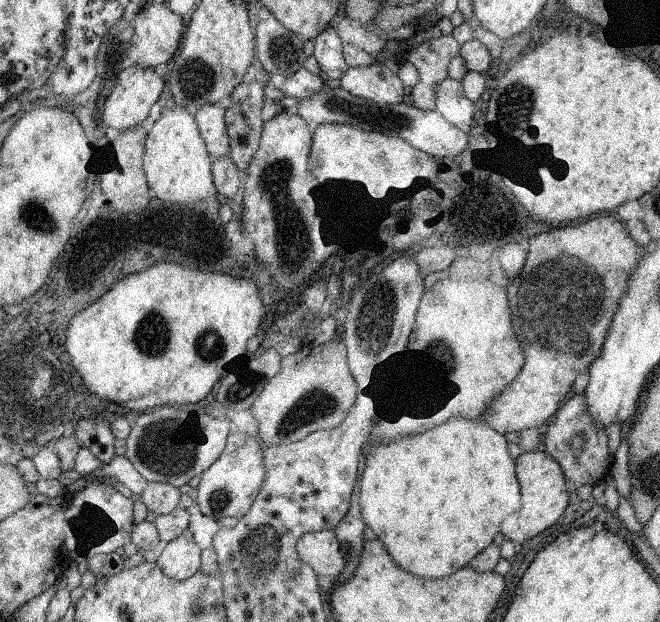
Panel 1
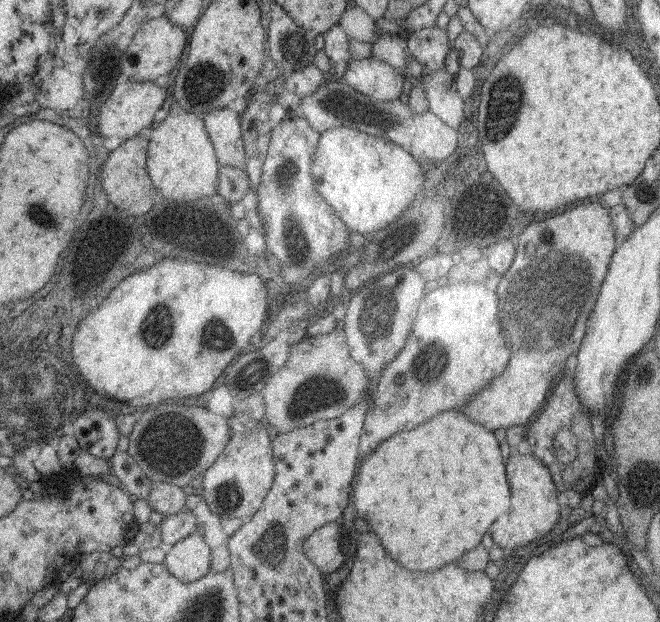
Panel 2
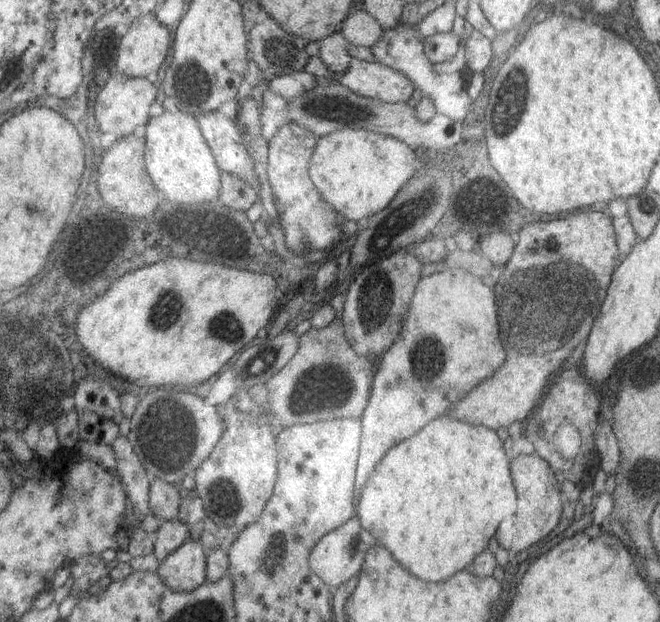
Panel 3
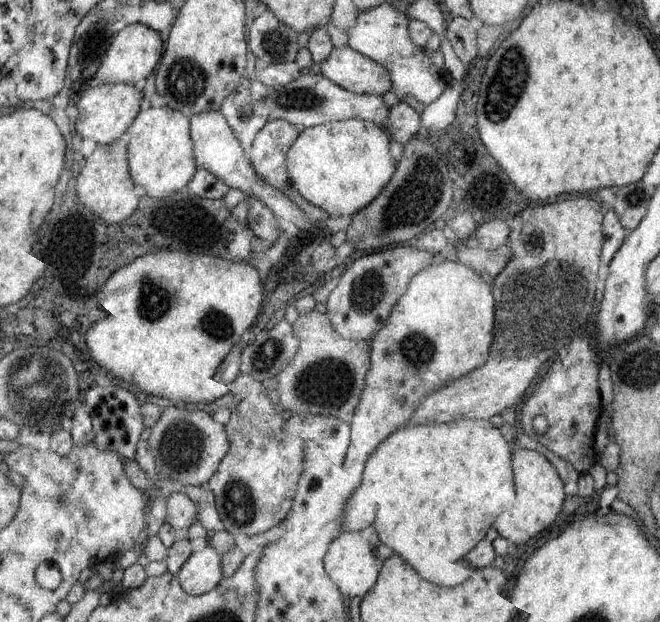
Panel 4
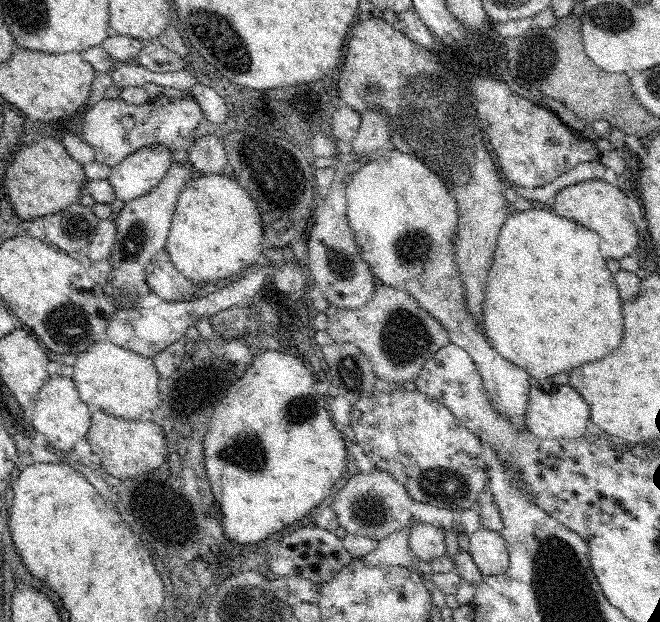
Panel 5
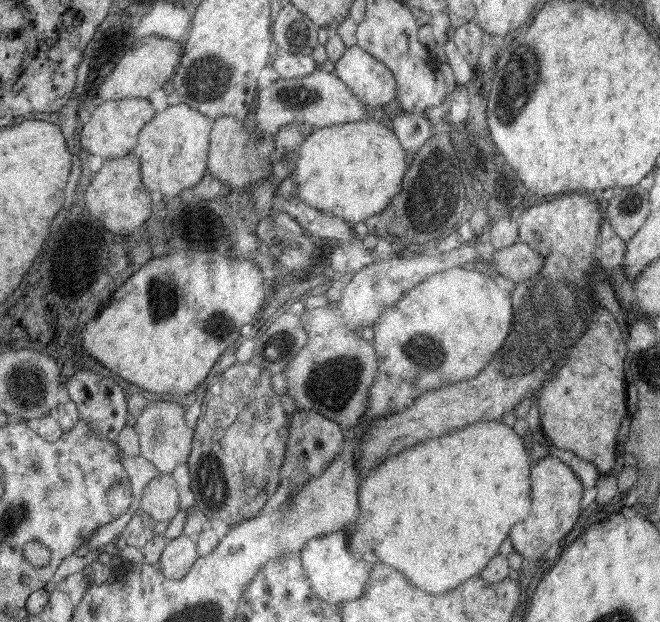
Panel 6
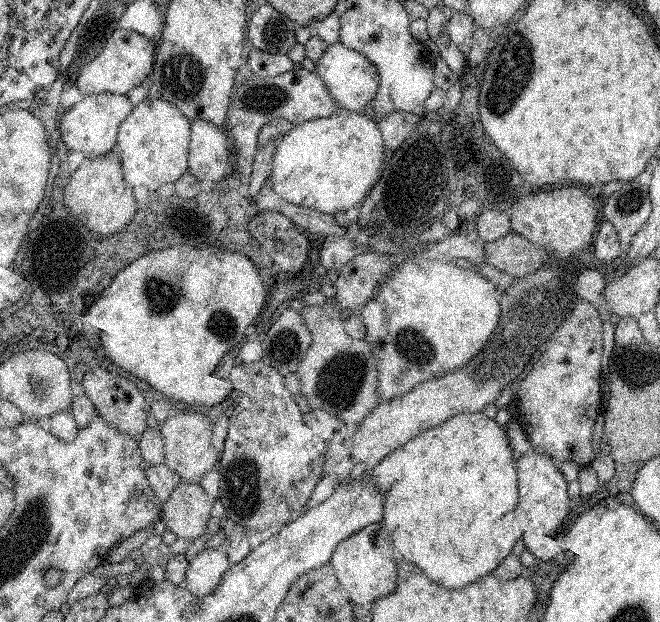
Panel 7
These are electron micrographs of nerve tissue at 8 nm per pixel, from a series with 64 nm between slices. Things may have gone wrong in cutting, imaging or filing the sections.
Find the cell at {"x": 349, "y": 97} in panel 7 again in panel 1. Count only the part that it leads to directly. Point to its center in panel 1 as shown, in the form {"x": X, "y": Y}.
{"x": 380, "y": 85}

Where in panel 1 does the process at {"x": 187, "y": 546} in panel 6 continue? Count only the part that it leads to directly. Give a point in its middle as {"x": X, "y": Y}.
{"x": 181, "y": 559}

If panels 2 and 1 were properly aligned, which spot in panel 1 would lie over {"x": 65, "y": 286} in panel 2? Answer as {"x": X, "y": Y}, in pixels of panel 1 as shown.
{"x": 59, "y": 290}

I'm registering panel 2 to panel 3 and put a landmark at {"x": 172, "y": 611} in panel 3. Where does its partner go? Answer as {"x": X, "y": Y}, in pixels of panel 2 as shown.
{"x": 180, "y": 600}

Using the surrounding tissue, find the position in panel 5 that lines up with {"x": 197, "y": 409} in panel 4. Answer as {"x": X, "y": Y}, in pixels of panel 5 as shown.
{"x": 344, "y": 480}

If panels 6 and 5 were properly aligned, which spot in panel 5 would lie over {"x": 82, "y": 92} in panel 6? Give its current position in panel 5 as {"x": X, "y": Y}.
{"x": 12, "y": 426}

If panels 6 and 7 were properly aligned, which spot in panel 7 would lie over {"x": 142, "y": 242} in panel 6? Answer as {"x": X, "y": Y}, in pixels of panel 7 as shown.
{"x": 129, "y": 239}

